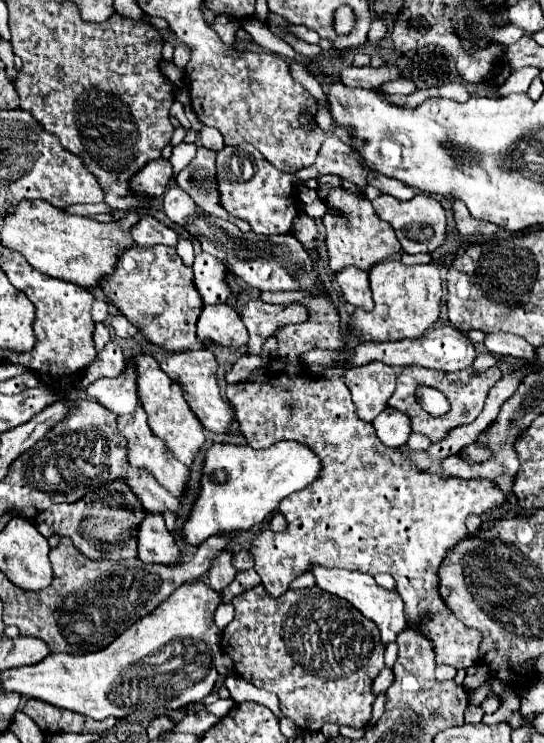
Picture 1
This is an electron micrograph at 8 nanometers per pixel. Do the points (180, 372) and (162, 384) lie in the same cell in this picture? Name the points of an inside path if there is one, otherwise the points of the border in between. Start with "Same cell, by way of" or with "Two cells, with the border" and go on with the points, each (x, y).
Two cells, with the border (160, 359), (160, 369), (172, 381), (180, 385), (190, 409), (195, 413), (195, 416), (200, 420), (201, 426), (205, 430)

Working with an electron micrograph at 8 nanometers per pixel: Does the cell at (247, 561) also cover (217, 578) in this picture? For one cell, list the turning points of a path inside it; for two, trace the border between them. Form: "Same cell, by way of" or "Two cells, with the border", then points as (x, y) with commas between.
Two cells, with the border (234, 554), (231, 562), (234, 566), (234, 569), (236, 569), (237, 572)

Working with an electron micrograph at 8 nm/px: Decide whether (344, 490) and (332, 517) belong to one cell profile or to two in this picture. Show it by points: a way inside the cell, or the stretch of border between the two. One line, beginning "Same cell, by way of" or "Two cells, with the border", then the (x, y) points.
Same cell, by way of (341, 506)

